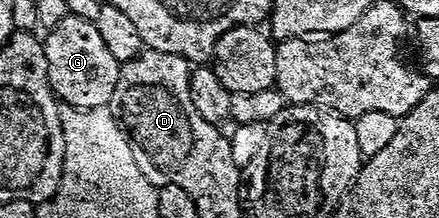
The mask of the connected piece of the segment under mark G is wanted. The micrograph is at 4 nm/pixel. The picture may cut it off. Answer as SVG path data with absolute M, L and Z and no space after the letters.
M72 16L63 20L63 24L48 35L45 55L49 65L49 84L54 95L64 105L65 102L69 105L66 107L77 112L92 112L108 107L111 96L115 96L115 84L119 84L122 63L111 56L96 24Z

